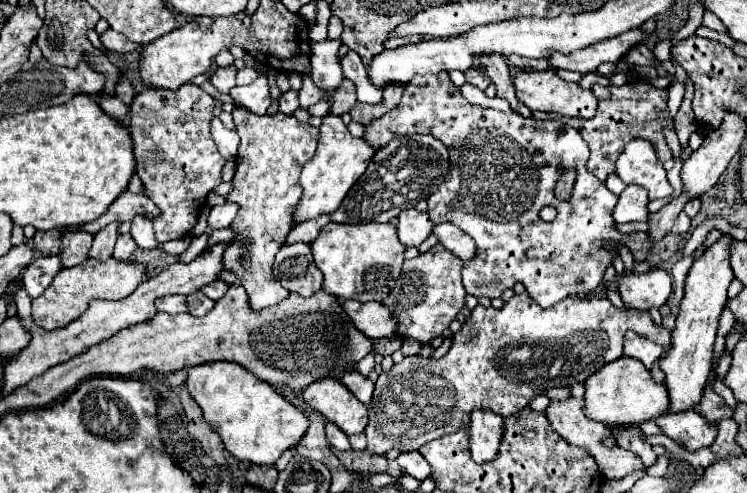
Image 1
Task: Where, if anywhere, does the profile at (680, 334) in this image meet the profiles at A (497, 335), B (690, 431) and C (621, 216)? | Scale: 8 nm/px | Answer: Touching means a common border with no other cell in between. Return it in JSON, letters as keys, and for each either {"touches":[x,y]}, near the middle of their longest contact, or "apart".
{"A":{"touches":[669,340]},"B":{"touches":[679,412]},"C":"apart"}

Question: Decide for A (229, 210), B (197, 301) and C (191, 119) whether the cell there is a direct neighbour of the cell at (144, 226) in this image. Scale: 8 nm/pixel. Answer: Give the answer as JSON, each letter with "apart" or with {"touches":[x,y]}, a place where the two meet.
{"A":"apart","B":"apart","C":{"touches":[154,233]}}

